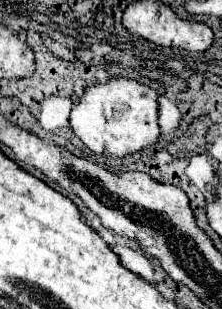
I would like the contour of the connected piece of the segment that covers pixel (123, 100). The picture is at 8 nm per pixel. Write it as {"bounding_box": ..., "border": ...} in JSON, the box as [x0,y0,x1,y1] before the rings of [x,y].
{"bounding_box":[69,77,159,157],"border":[[[109,77],[105,83],[95,83],[83,91],[73,103],[69,123],[73,133],[93,151],[113,157],[123,157],[141,151],[159,139],[157,125],[157,91],[129,77]]]}

